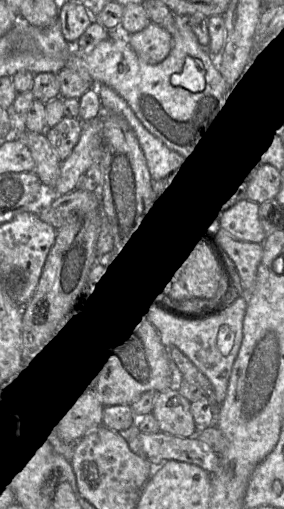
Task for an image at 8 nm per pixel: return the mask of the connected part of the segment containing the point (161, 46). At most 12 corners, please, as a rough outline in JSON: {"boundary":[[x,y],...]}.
{"boundary":[[154,22],[130,34],[135,53],[149,64],[168,57],[172,34]]}

